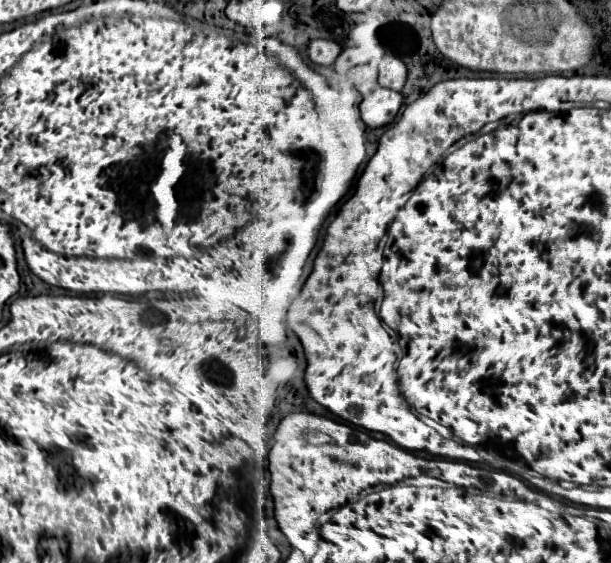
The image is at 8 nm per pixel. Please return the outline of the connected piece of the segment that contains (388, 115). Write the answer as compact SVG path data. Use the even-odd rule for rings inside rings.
M376 88L372 94L368 94L360 104L362 120L370 128L380 128L390 124L398 110L402 106L402 94L388 90L388 88Z

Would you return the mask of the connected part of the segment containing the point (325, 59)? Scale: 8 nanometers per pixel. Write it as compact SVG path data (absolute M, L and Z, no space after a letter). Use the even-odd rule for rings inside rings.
M310 40L310 44L306 46L306 54L314 64L320 66L330 66L334 64L334 60L340 54L340 46L332 40Z

